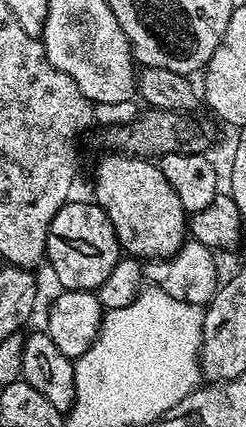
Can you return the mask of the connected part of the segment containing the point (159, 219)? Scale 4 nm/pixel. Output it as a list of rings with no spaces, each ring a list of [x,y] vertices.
[[[110,152],[105,155],[107,158],[99,164],[94,170],[94,194],[96,199],[96,205],[106,213],[108,220],[112,220],[112,228],[116,232],[118,237],[119,247],[123,251],[126,250],[134,258],[142,258],[141,260],[149,260],[151,258],[171,258],[179,248],[181,248],[183,242],[188,238],[188,212],[180,204],[180,196],[176,196],[176,192],[172,192],[172,184],[168,184],[168,180],[164,180],[164,172],[161,165],[155,164],[153,161],[144,158],[133,158],[131,154],[120,154],[117,152]]]

